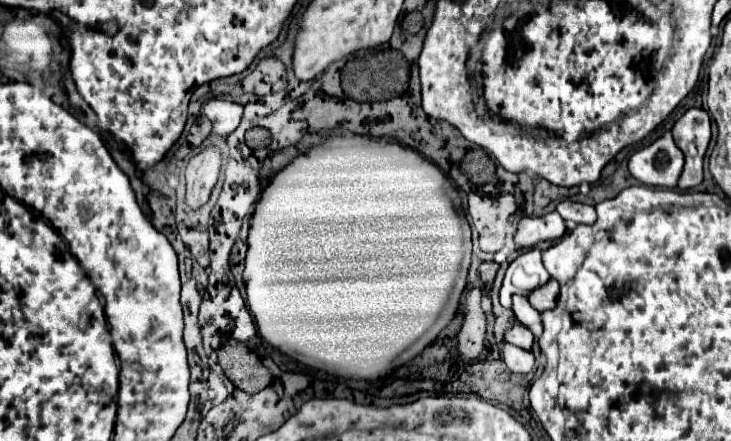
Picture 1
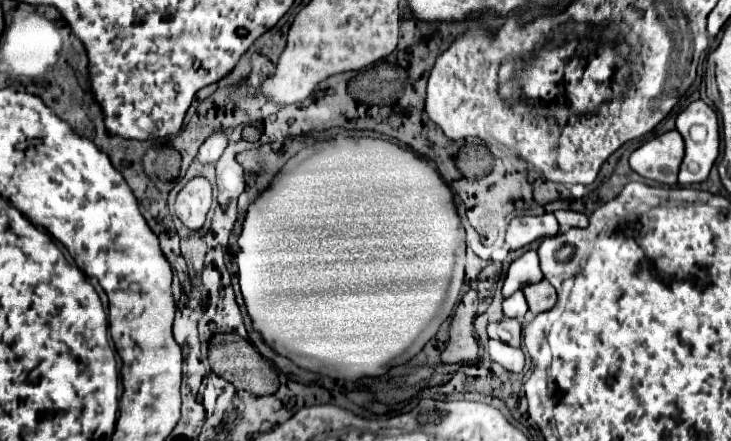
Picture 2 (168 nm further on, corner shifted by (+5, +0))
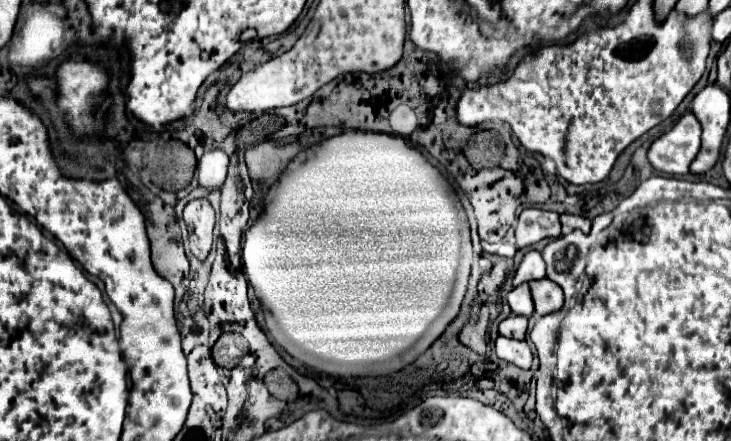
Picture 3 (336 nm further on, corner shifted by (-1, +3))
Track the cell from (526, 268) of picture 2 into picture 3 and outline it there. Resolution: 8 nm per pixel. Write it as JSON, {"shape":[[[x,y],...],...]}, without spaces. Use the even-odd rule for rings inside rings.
{"shape":[[[530,250],[522,262],[520,262],[520,268],[516,270],[516,276],[514,276],[514,286],[520,286],[524,282],[530,282],[530,280],[540,280],[546,276],[546,264],[542,260],[542,254],[536,252],[536,250]]]}

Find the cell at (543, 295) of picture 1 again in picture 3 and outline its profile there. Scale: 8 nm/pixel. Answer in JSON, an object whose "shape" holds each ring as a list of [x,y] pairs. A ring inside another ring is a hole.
{"shape":[[[548,278],[532,280],[530,282],[530,290],[532,290],[532,298],[534,298],[534,310],[540,316],[556,312],[556,310],[562,308],[564,292],[562,292],[562,288],[556,282],[552,282]]]}

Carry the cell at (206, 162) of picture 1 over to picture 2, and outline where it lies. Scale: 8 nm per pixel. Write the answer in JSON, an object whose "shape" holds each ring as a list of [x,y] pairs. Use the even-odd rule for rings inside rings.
{"shape":[[[196,177],[186,183],[186,187],[178,193],[174,211],[184,227],[198,231],[206,221],[206,213],[212,203],[212,187],[204,177]]]}

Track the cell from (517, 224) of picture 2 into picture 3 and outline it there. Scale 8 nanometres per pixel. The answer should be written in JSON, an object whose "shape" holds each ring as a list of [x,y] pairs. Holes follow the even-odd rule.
{"shape":[[[538,208],[522,210],[516,226],[516,246],[526,248],[542,238],[558,238],[560,236],[560,216],[556,212],[546,212]]]}

